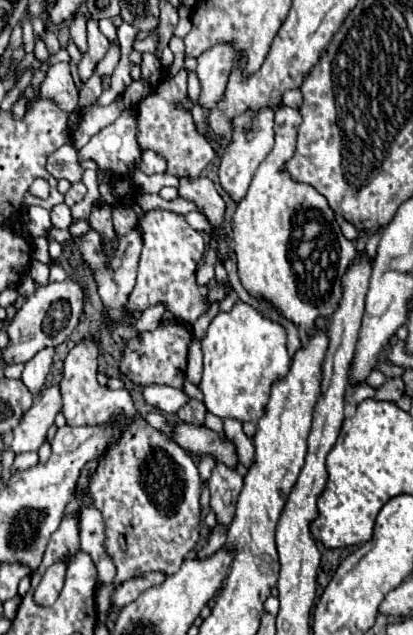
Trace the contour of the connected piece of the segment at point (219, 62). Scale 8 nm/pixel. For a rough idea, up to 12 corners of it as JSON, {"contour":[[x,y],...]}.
{"contour":[[230,43],[198,57],[200,105],[210,109],[224,95],[236,61]]}

